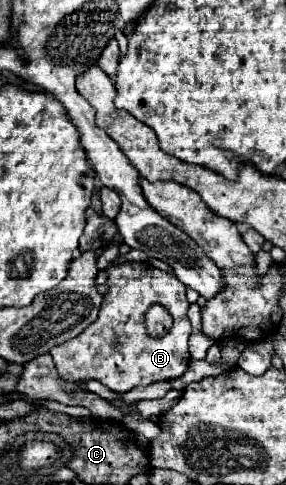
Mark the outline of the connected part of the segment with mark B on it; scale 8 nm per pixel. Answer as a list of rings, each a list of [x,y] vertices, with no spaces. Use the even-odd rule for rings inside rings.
[[[148,262],[108,266],[108,286],[110,288],[104,296],[98,320],[78,338],[64,342],[50,352],[58,374],[68,382],[98,380],[118,394],[124,394],[136,386],[148,386],[182,376],[190,364],[190,320],[186,314],[190,302],[186,300],[186,286],[172,272],[162,272]],[[152,304],[164,306],[174,318],[172,328],[162,338],[150,338],[146,332],[146,310]]]

